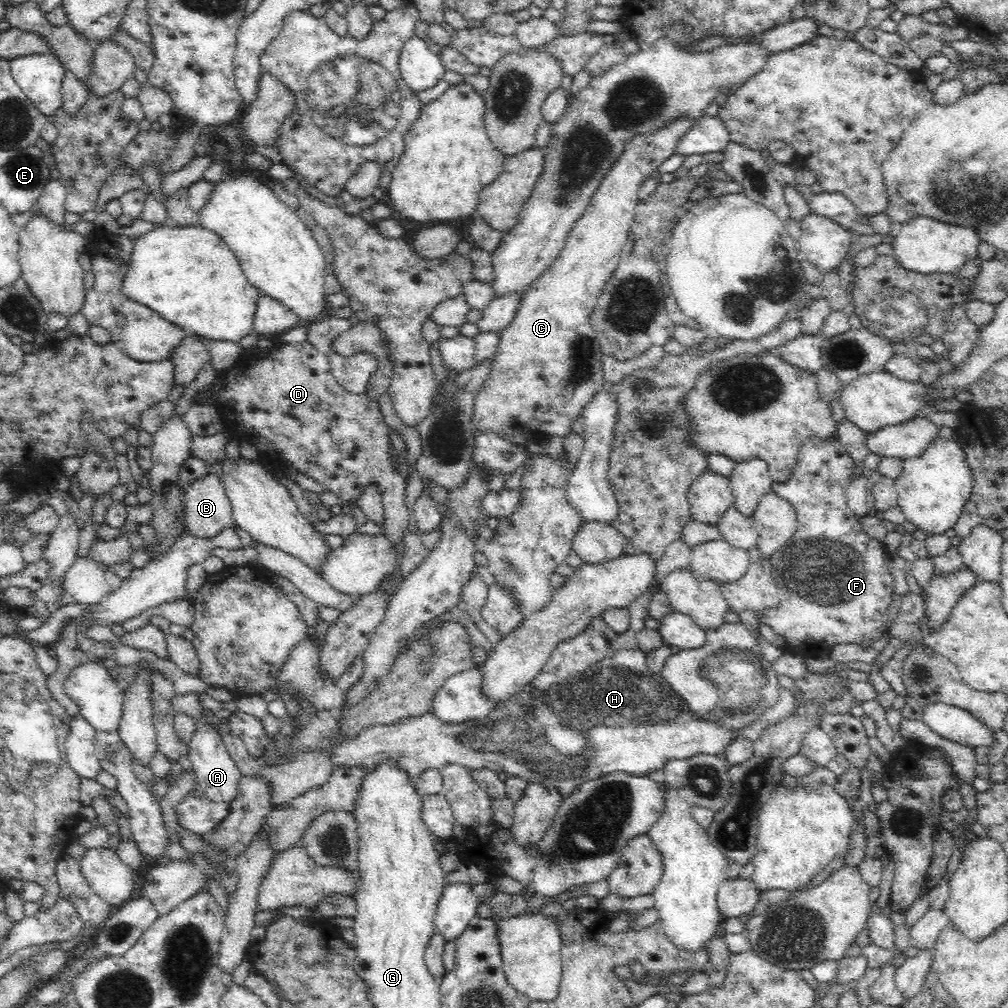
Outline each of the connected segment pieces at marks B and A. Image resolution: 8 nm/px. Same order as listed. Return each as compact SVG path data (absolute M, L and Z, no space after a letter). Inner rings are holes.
M208 474L192 481L183 499L189 535L210 539L226 528L235 527L231 504L220 478L215 475Z
M198 693L175 694L171 700L171 705L176 713L182 712L182 714L186 714L186 716L190 716L196 721L196 731L192 734L192 740L189 742L189 760L192 762L197 784L194 790L180 804L175 806L177 823L184 830L188 829L194 834L208 835L217 830L222 819L228 816L229 806L237 795L238 783L243 775L234 759L229 755L219 730L215 728L216 724L221 723L221 720L218 717L214 717L213 721L212 719L209 720L211 723L206 723L206 719L202 717L206 709L200 703Z

